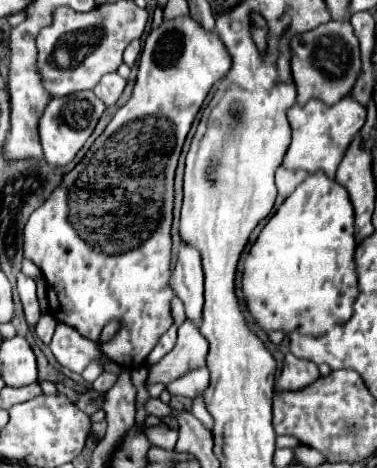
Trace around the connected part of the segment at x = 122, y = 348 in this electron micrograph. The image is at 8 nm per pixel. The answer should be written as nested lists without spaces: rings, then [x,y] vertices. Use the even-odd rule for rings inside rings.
[[[190,16],[164,20],[162,26],[152,30],[144,40],[132,98],[114,114],[106,130],[74,170],[54,188],[48,200],[32,212],[24,228],[24,256],[32,260],[46,278],[50,314],[58,322],[78,330],[84,338],[96,342],[100,352],[118,366],[142,366],[160,336],[172,326],[170,300],[176,296],[170,288],[174,172],[186,134],[204,98],[214,82],[226,76],[230,64],[232,58],[228,58],[216,32],[206,32]],[[114,318],[122,322],[120,332],[110,342],[100,342],[102,328]]]

